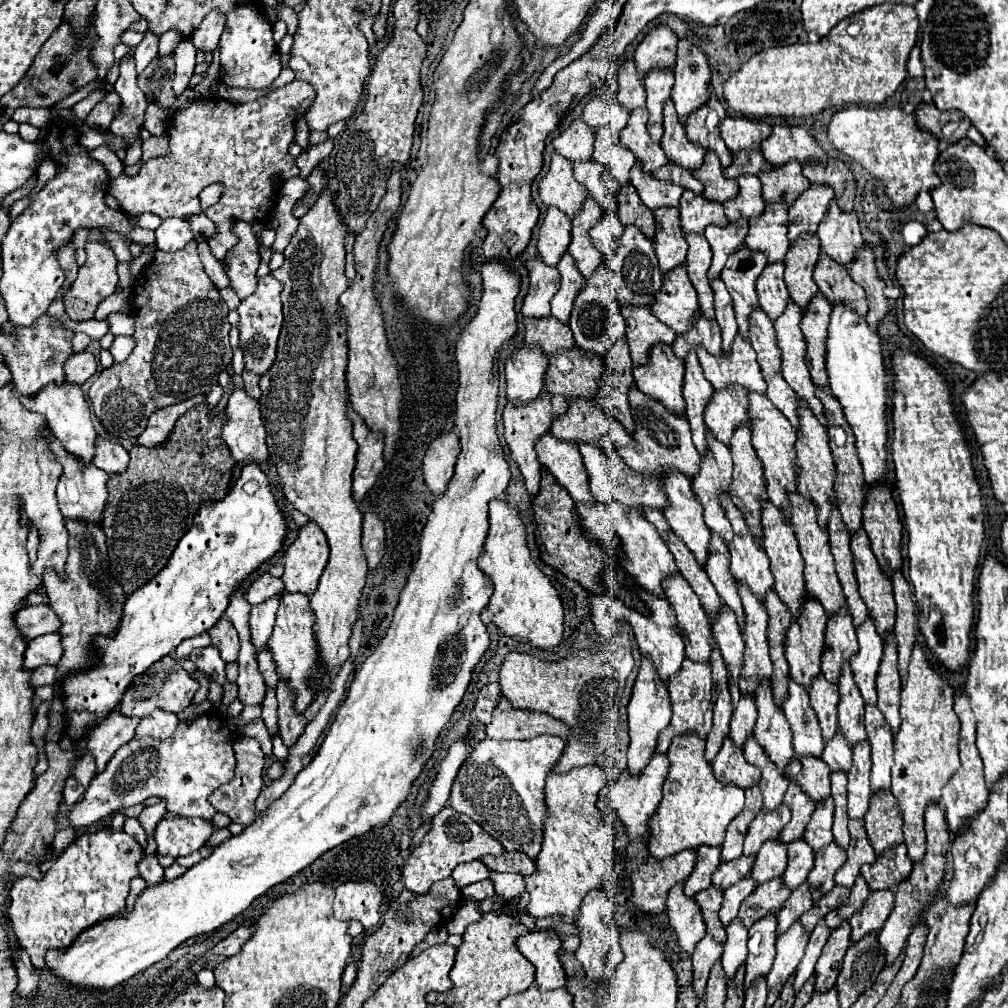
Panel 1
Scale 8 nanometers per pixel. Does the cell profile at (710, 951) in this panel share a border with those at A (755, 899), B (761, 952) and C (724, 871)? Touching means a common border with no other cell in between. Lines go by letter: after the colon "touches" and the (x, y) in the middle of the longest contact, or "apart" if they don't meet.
A: apart
B: apart
C: apart

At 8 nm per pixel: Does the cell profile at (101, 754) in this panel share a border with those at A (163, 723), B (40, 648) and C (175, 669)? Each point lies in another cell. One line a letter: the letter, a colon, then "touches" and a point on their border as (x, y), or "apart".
A: touches (137, 727)
B: apart
C: touches (128, 715)

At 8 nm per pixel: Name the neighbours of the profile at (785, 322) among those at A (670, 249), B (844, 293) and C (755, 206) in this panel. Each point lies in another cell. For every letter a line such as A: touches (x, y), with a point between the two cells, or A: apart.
A: apart
B: apart
C: apart

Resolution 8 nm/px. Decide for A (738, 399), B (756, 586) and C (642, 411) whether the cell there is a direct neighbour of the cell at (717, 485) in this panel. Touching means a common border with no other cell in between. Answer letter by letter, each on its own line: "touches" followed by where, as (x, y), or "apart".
A: touches (718, 439)
B: touches (726, 516)
C: touches (699, 469)

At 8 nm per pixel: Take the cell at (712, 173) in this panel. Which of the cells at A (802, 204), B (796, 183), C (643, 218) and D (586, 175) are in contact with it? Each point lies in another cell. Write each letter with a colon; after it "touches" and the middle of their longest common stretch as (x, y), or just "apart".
A: apart
B: apart
C: apart
D: apart

